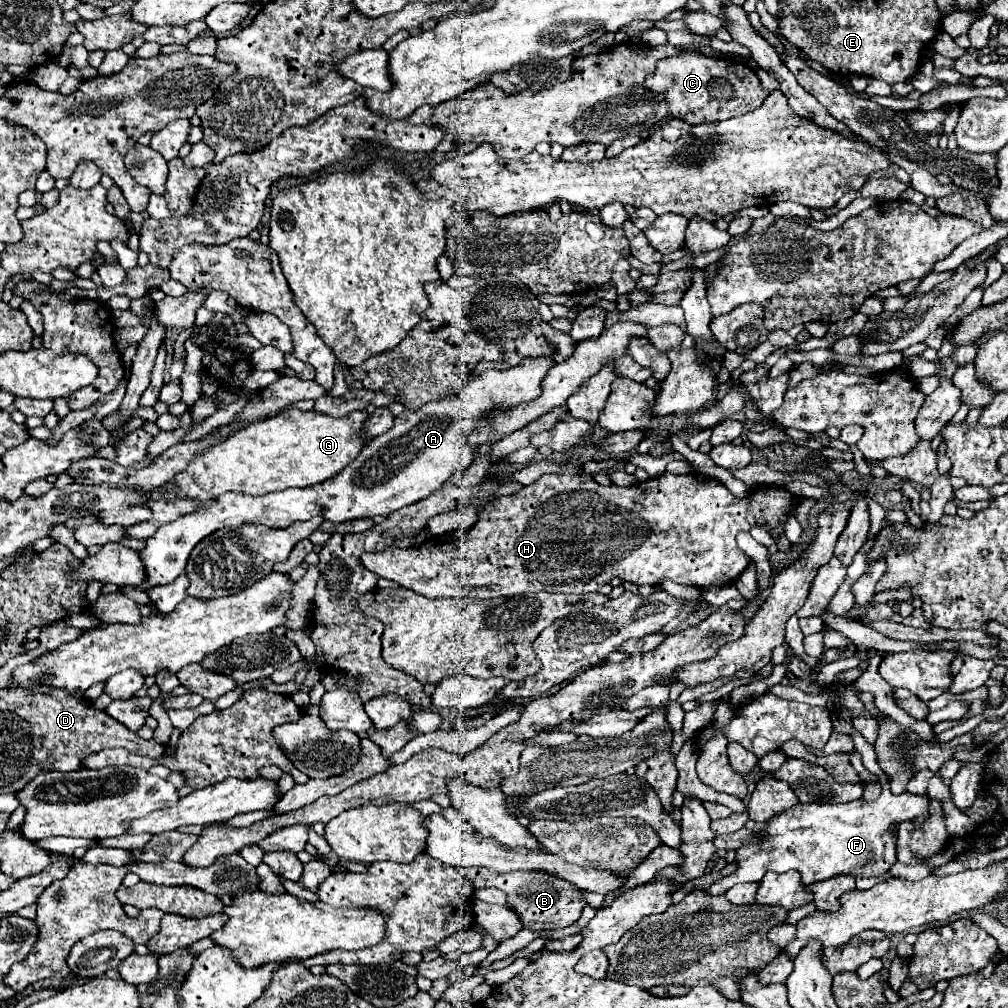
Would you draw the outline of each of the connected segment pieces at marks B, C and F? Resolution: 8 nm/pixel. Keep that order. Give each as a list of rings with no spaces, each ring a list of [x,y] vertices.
[[[464,868],[466,876],[474,882],[476,888],[500,888],[508,896],[508,908],[514,910],[522,922],[524,928],[528,930],[556,930],[556,928],[566,928],[574,924],[584,906],[586,900],[582,896],[582,888],[554,876],[548,872],[528,872],[528,870],[518,870],[518,872],[494,872],[488,868]]]
[[[680,52],[662,58],[656,64],[656,70],[644,80],[644,86],[648,92],[662,94],[668,102],[668,112],[688,124],[718,122],[748,114],[760,108],[764,98],[770,94],[762,88],[754,68],[750,68],[746,62],[710,58],[698,52]]]
[[[832,715],[833,730],[849,734],[855,750],[862,755],[865,768],[876,774],[882,782],[882,794],[874,802],[854,800],[848,804],[802,804],[798,802],[792,810],[772,818],[764,830],[756,832],[760,842],[744,844],[736,850],[736,870],[712,886],[706,888],[710,896],[726,894],[734,884],[740,882],[760,882],[764,872],[788,872],[798,870],[802,884],[810,886],[834,878],[836,874],[848,874],[852,878],[870,878],[882,876],[896,862],[896,836],[890,834],[890,824],[900,824],[902,820],[912,820],[916,826],[922,826],[928,818],[928,796],[914,796],[904,792],[894,796],[890,792],[886,775],[877,764],[876,754],[871,744],[854,730],[850,719]]]

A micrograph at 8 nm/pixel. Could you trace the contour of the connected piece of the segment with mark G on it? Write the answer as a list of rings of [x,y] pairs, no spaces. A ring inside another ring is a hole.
[[[288,410],[284,414],[272,416],[264,422],[254,422],[242,430],[236,430],[232,438],[226,438],[224,442],[218,442],[216,446],[208,446],[208,450],[202,450],[188,462],[186,470],[176,474],[172,484],[176,486],[176,496],[178,498],[192,498],[198,502],[210,502],[218,498],[224,492],[240,492],[248,496],[262,496],[268,492],[276,490],[286,490],[292,486],[306,488],[312,484],[320,484],[332,476],[336,476],[346,464],[350,464],[362,446],[366,442],[360,440],[358,432],[364,424],[368,414],[362,412],[352,412],[344,418],[332,418],[326,414],[314,414],[314,412],[302,412],[302,410]]]

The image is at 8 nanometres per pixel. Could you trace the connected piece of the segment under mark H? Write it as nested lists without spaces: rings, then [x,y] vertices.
[[[582,472],[582,474],[544,474],[540,476],[534,484],[524,486],[522,490],[508,494],[508,496],[500,496],[492,502],[488,502],[486,506],[482,506],[480,514],[478,514],[478,522],[466,530],[462,534],[460,540],[452,540],[448,544],[448,534],[442,536],[430,536],[426,542],[410,546],[410,548],[396,548],[390,546],[382,552],[366,552],[362,554],[362,564],[364,568],[368,568],[370,572],[378,574],[380,578],[388,578],[394,580],[398,586],[414,590],[420,596],[426,598],[498,598],[498,596],[518,596],[518,594],[528,594],[528,592],[558,592],[558,594],[586,594],[586,592],[596,592],[602,584],[608,584],[612,578],[622,578],[628,580],[632,584],[646,584],[646,586],[660,586],[664,580],[672,580],[676,584],[692,584],[692,586],[722,586],[722,584],[730,584],[734,582],[734,578],[748,566],[748,556],[736,548],[736,534],[740,530],[750,530],[752,526],[764,526],[770,534],[784,534],[784,524],[786,524],[786,516],[790,512],[794,504],[794,498],[788,490],[784,488],[776,488],[776,486],[760,486],[758,490],[752,490],[752,494],[748,494],[748,498],[738,500],[724,484],[720,484],[718,480],[698,474],[698,472],[690,472],[684,476],[676,476],[670,472],[664,472],[662,476],[656,478],[648,478],[646,482],[636,482],[628,488],[620,488],[620,486],[600,486],[592,480],[590,474]]]

